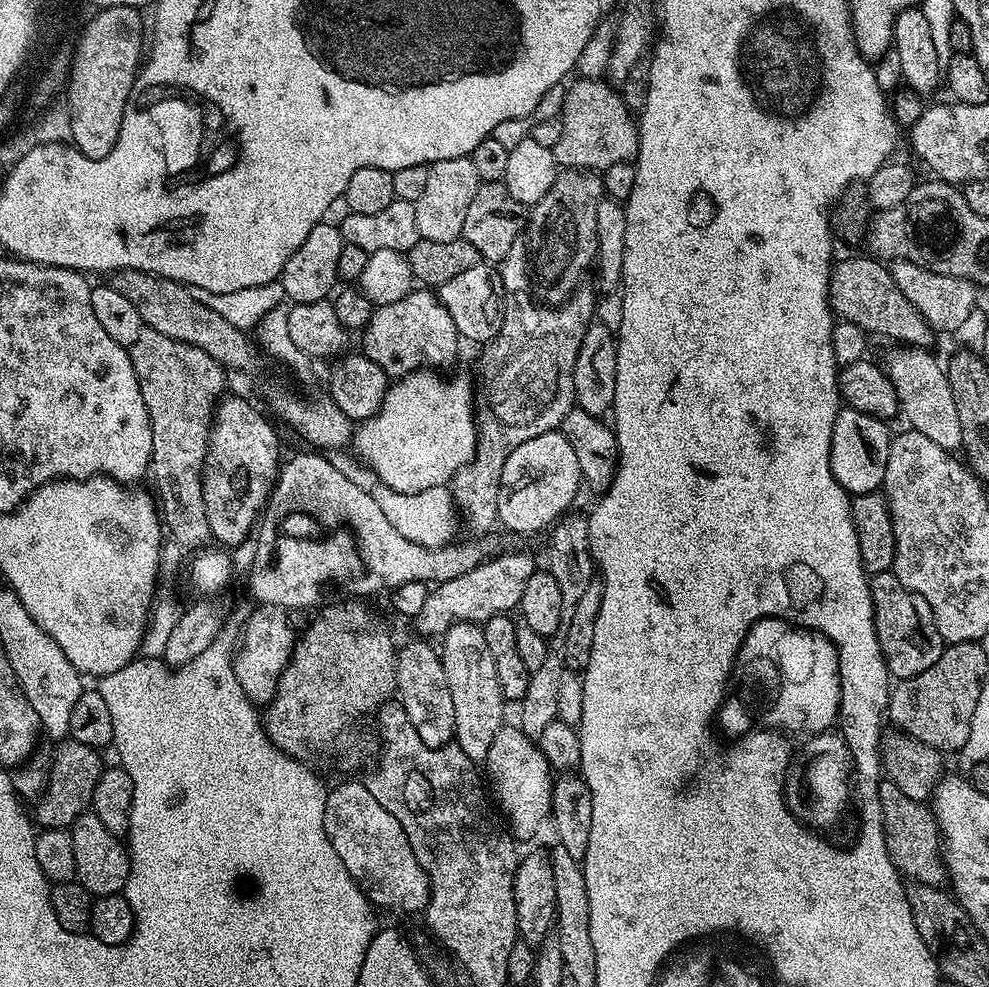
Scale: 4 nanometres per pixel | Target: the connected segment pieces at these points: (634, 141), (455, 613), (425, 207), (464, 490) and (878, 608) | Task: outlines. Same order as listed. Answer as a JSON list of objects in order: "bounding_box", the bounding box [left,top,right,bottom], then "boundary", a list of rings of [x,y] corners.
[{"bounding_box":[552,79,640,174],"boundary":[[[577,79],[577,84],[567,85],[568,93],[564,99],[564,105],[559,114],[562,122],[562,138],[552,148],[556,155],[556,163],[564,170],[591,170],[597,174],[603,174],[615,163],[631,161],[640,149],[640,129],[637,117],[624,104],[624,97],[619,91],[611,88],[613,85],[607,79],[585,80]]]},{"bounding_box":[414,552,538,637],"boundary":[[[504,552],[501,556],[485,559],[470,574],[441,580],[429,591],[425,605],[414,617],[414,624],[421,637],[443,637],[452,624],[483,625],[484,621],[511,613],[519,605],[526,584],[537,572],[538,564],[528,552]]]},{"bounding_box":[415,156,482,242],"boundary":[[[467,156],[446,158],[428,165],[428,178],[422,198],[415,202],[418,234],[430,242],[454,242],[464,234],[466,210],[479,190],[482,181],[474,171],[474,162]]]},{"bounding_box":[450,242,597,532],"boundary":[[[517,242],[498,268],[498,283],[503,292],[504,321],[495,340],[489,340],[483,345],[481,352],[484,353],[480,356],[480,376],[484,381],[478,384],[476,453],[472,461],[462,466],[462,470],[458,470],[450,481],[452,496],[456,500],[463,523],[465,520],[476,532],[497,527],[498,494],[502,486],[502,466],[506,466],[506,458],[510,458],[510,454],[514,454],[514,450],[518,450],[522,442],[530,442],[530,438],[538,438],[538,434],[557,431],[566,414],[572,411],[576,404],[575,360],[583,344],[583,336],[597,315],[597,293],[592,293],[587,286],[577,288],[559,306],[539,308],[532,304],[528,297],[528,280],[530,284],[530,252],[523,243]]]},{"bounding_box":[870,570,946,681],"boundary":[[[891,570],[875,573],[870,583],[876,633],[889,673],[897,681],[902,681],[922,674],[922,670],[930,670],[930,666],[938,662],[946,647],[946,641],[940,636],[938,626],[934,622],[930,602],[926,602],[922,594],[902,586],[902,582]]]}]

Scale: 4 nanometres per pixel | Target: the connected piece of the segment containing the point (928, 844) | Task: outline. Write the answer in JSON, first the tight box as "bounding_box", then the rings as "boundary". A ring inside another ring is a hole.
{"bounding_box":[878,782,946,885],"boundary":[[[891,782],[881,783],[878,795],[882,802],[886,846],[896,867],[905,877],[910,876],[908,878],[915,883],[943,885],[946,880],[946,869],[940,825],[936,823],[936,815],[931,807],[925,801],[902,794],[902,790],[898,790],[898,786]]]}

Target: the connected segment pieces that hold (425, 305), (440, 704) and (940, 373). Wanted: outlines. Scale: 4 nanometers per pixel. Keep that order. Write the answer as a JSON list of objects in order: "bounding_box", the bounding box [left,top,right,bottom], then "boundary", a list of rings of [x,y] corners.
[{"bounding_box":[362,290,462,378],"boundary":[[[413,290],[398,302],[381,304],[375,309],[370,322],[362,329],[363,355],[369,356],[390,378],[407,376],[421,370],[440,370],[456,356],[462,345],[460,331],[450,318],[450,310],[432,290]]]},{"bounding_box":[396,638,456,748],"boundary":[[[416,638],[413,644],[399,649],[396,657],[396,686],[399,703],[418,730],[418,738],[422,738],[426,746],[442,748],[453,743],[456,734],[454,698],[450,698],[450,682],[446,682],[446,670],[441,653],[437,649],[435,652],[428,644],[431,643]]]},{"bounding_box":[882,346,962,449],"boundary":[[[904,346],[899,350],[892,360],[883,361],[882,367],[898,394],[902,416],[912,423],[911,431],[926,434],[930,442],[938,442],[943,448],[959,449],[962,425],[958,423],[958,406],[954,406],[954,390],[950,390],[945,365],[941,361],[939,364],[924,346]]]}]

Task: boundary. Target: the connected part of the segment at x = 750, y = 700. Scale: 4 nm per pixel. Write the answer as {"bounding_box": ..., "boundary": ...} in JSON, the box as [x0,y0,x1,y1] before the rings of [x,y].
{"bounding_box":[730,617,841,735],"boundary":[[[768,617],[759,620],[747,634],[733,664],[730,686],[741,701],[752,705],[767,727],[803,735],[824,733],[839,719],[841,702],[840,656],[833,642],[816,629],[801,629],[791,621]]]}

